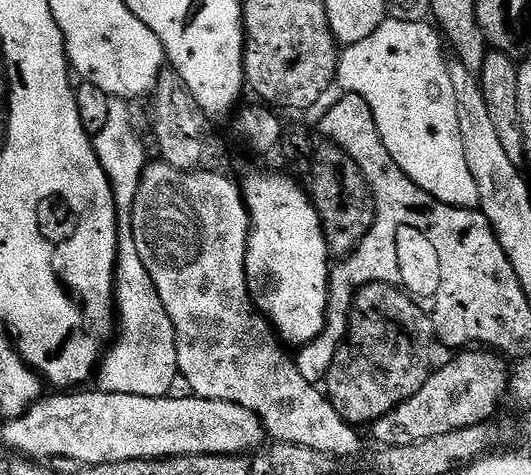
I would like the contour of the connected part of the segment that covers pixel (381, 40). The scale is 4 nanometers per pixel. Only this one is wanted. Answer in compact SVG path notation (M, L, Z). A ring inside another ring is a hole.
M390 18L360 44L352 44L341 51L338 59L337 85L347 94L358 94L368 100L376 128L382 137L384 148L396 160L396 164L428 196L449 206L474 208L478 206L478 185L468 172L468 160L464 157L464 140L460 140L460 120L456 120L456 92L452 92L450 62L442 51L442 38L430 27L429 21L408 24Z

